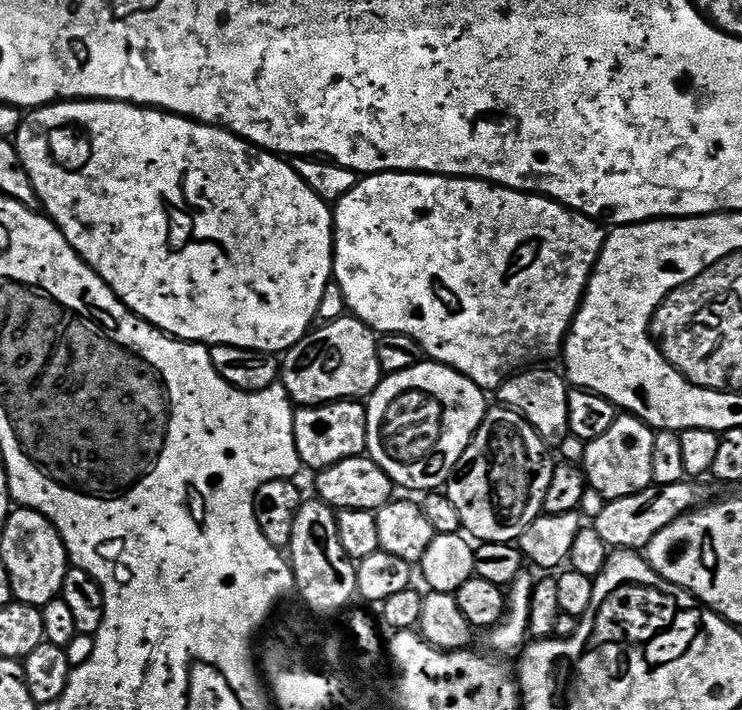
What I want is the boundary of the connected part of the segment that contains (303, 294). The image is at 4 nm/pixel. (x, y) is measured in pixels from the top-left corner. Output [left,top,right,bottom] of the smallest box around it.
[14,100,334,354]

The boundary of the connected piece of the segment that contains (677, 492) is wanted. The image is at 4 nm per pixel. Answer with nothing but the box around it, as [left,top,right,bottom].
[594,478,713,550]

